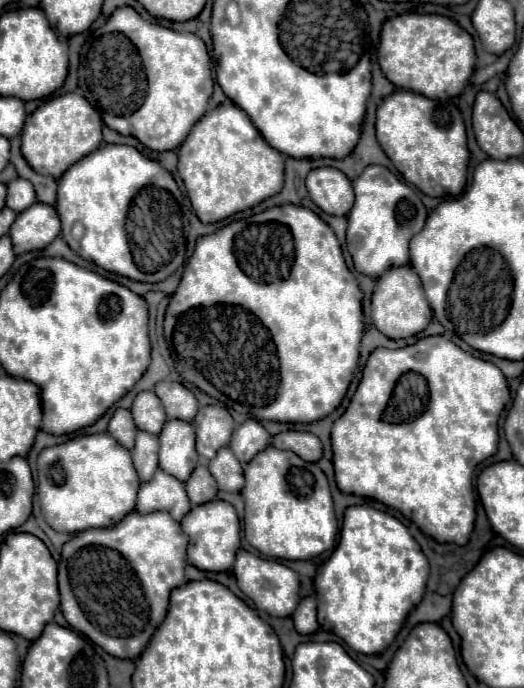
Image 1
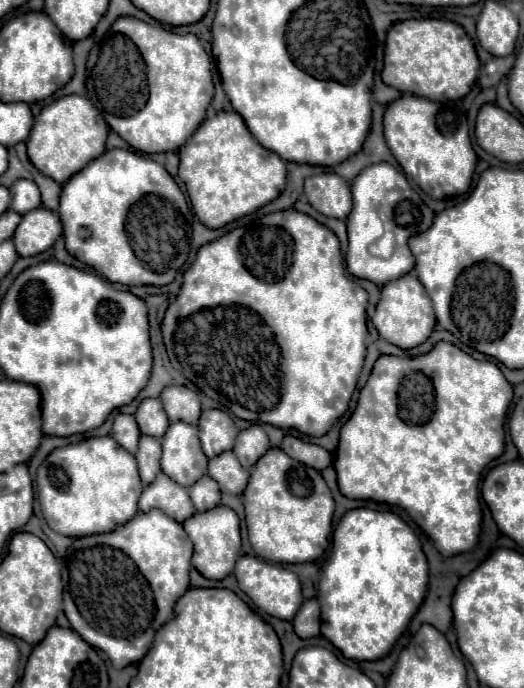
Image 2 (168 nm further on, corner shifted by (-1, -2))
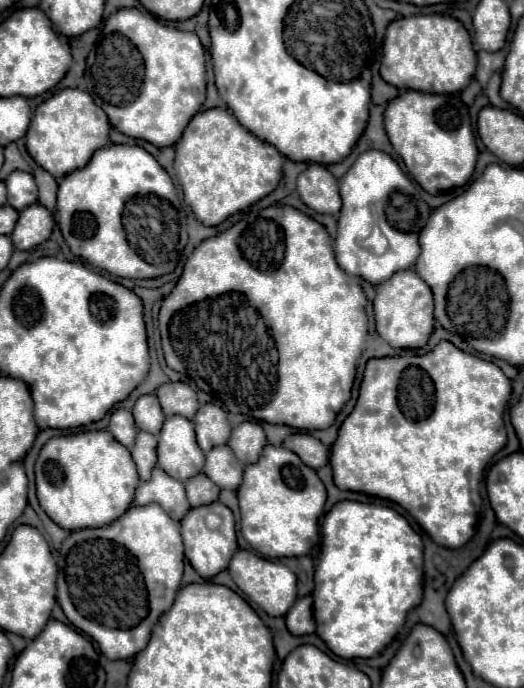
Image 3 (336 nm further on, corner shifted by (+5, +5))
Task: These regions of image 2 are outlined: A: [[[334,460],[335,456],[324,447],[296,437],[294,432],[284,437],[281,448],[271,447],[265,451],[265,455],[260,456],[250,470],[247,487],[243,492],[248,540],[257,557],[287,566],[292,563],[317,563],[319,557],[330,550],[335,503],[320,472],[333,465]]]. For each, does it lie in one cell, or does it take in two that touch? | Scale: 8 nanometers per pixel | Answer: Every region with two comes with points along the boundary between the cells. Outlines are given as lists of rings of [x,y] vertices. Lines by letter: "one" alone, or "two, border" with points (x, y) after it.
A: two, border (280, 448), (293, 458), (314, 467), (319, 472)

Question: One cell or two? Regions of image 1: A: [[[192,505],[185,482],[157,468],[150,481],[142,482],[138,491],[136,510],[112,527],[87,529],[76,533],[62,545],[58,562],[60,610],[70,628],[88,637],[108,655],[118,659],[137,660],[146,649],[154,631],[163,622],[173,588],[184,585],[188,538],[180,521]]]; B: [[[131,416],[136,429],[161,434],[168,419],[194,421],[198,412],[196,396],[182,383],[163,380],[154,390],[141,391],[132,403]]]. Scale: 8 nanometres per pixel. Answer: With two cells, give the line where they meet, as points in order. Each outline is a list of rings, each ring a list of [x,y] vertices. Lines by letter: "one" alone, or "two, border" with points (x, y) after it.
A: two, border (136, 510), (141, 513), (165, 511), (179, 522)
B: two, border (154, 390), (161, 404), (168, 418)

